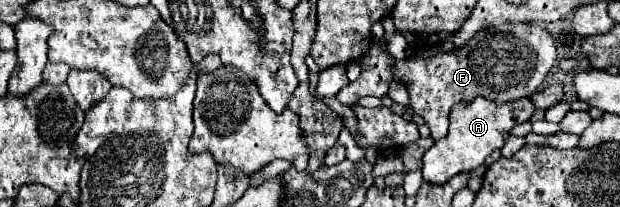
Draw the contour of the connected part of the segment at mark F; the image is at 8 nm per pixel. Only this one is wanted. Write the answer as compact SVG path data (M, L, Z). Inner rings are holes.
M504 21L498 27L480 29L470 41L452 51L440 51L432 57L394 59L392 71L394 77L406 83L410 105L416 115L424 117L432 139L442 139L448 133L448 113L452 105L474 101L480 95L498 105L530 97L556 61L558 51L546 29L532 27L530 23Z

